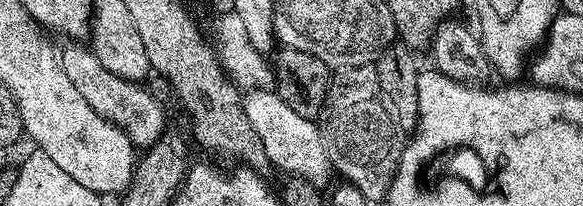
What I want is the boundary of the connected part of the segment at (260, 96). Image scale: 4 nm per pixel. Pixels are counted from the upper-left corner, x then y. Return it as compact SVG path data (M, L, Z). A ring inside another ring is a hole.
M249 90L243 95L246 120L250 120L250 128L258 132L258 140L266 152L269 163L280 170L285 170L285 175L305 178L318 188L324 188L328 182L328 174L333 173L332 161L326 156L320 130L315 121L310 118L298 116L290 104L281 100L280 95L273 90Z

